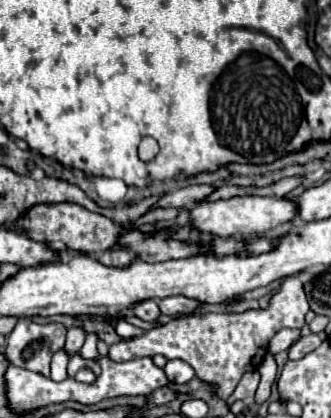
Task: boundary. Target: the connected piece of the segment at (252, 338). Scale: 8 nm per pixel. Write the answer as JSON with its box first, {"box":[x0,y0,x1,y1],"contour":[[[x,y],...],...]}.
{"box":[109,276,309,400],"contour":[[[289,276],[279,292],[271,298],[267,310],[249,310],[245,314],[225,314],[225,312],[207,312],[207,314],[193,314],[193,316],[177,316],[167,324],[155,326],[143,336],[121,340],[109,346],[109,358],[113,362],[127,362],[133,358],[145,358],[163,354],[167,360],[179,358],[187,362],[197,378],[209,386],[217,398],[227,400],[245,372],[253,372],[261,366],[261,360],[267,354],[269,340],[281,328],[303,328],[305,316],[309,312],[309,304],[305,298],[303,282],[299,276]]]}

